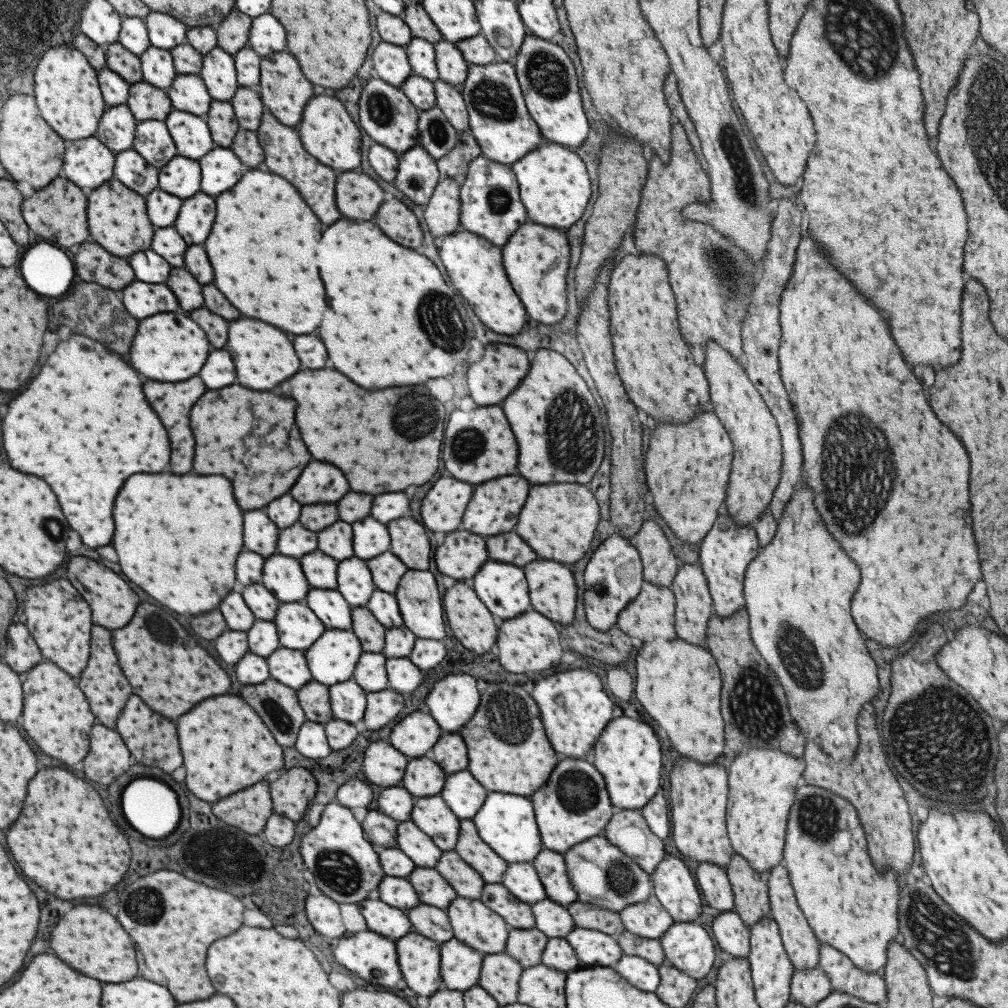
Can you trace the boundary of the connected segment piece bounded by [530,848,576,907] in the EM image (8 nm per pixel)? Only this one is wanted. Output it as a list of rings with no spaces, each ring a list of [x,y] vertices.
[[[542,848],[530,862],[543,885],[546,898],[564,907],[576,900],[562,853]]]

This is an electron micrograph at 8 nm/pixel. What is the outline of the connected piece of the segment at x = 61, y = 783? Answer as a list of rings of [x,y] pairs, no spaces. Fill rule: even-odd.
[[[59,768],[39,770],[29,780],[21,814],[5,838],[21,874],[61,900],[105,894],[121,880],[131,858],[125,836],[109,820],[97,792]]]

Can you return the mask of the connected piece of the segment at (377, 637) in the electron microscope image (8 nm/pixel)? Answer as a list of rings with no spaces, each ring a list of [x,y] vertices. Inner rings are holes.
[[[364,606],[351,608],[351,630],[362,652],[380,653],[384,648],[385,628]]]

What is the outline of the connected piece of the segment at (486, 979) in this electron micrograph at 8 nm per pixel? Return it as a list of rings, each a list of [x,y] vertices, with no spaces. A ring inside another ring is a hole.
[[[503,953],[486,954],[481,961],[478,985],[498,1006],[517,1003],[521,966],[512,956]]]

